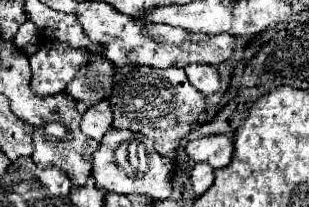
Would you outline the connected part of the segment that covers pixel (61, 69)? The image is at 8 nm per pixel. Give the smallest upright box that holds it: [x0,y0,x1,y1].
[29,40,95,98]

